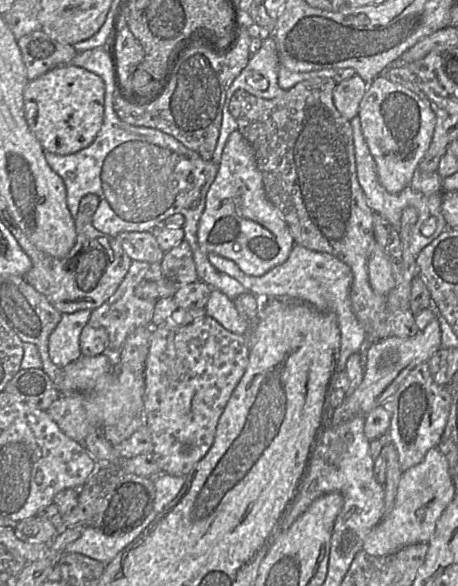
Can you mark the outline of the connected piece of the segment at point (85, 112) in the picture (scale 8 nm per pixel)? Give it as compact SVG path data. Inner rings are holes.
M65 65L29 81L24 90L24 116L45 151L73 155L93 143L104 119L105 83L84 67Z

